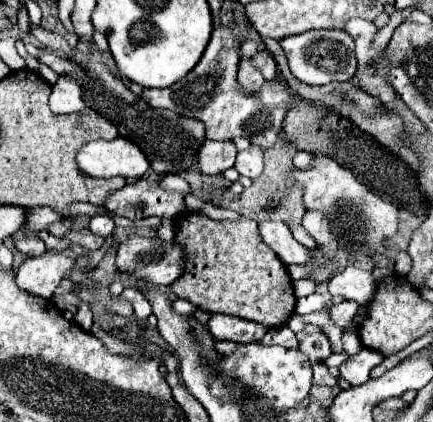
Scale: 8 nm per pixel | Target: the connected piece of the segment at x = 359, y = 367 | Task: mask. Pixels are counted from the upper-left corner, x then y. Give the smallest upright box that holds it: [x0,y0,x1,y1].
[339,348,383,386]

